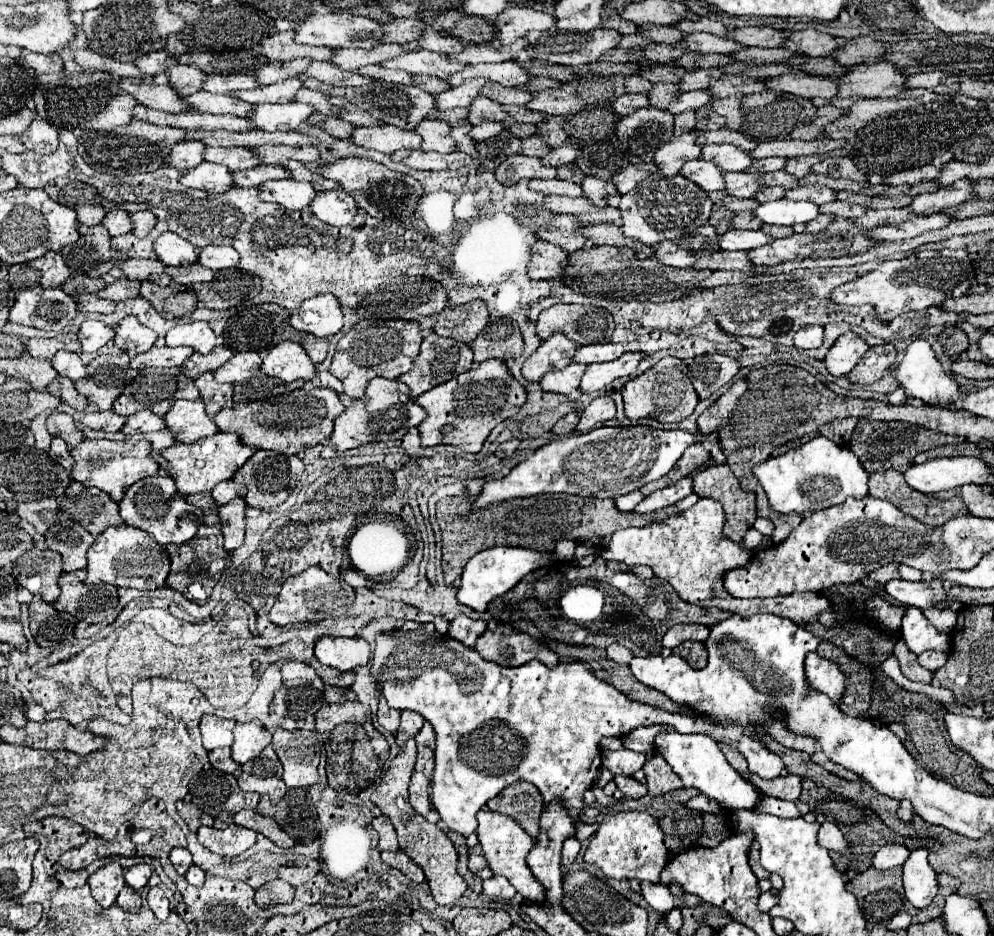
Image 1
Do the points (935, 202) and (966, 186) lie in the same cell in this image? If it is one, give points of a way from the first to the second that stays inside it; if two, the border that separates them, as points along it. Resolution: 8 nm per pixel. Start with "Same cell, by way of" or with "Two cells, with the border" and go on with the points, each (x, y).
Same cell, by way of (961, 193)

